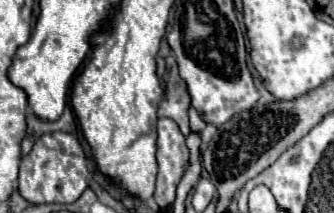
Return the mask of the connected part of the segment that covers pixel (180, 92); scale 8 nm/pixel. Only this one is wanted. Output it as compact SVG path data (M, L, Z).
M166 57L166 69L168 69L168 81L166 81L166 95L160 103L160 117L170 117L180 125L180 131L184 137L190 135L188 127L188 109L190 109L190 99L184 87L184 81L178 75L178 65L174 57Z

